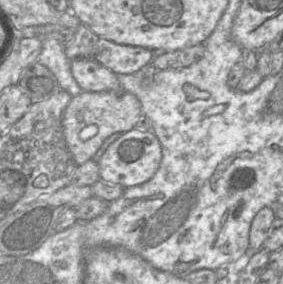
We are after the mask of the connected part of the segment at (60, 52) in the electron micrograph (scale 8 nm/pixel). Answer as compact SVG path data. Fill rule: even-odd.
M46 35L42 38L42 50L38 56L38 62L50 69L62 90L74 97L83 90L72 75L71 60L65 55L64 49L53 35Z

